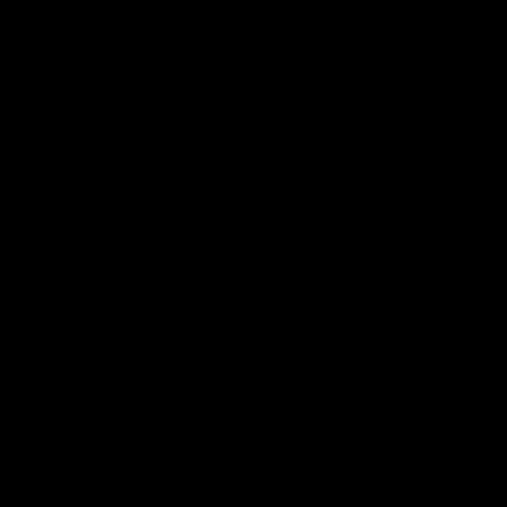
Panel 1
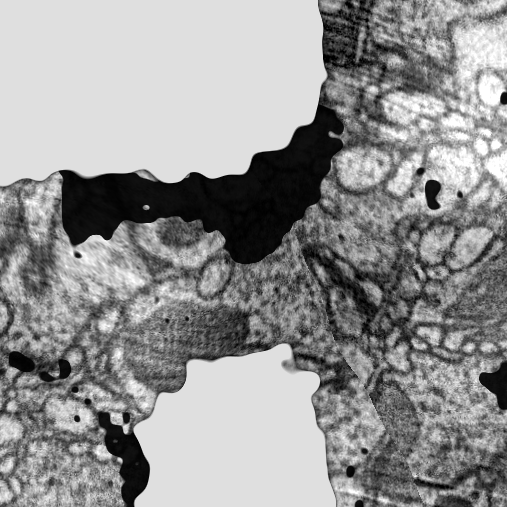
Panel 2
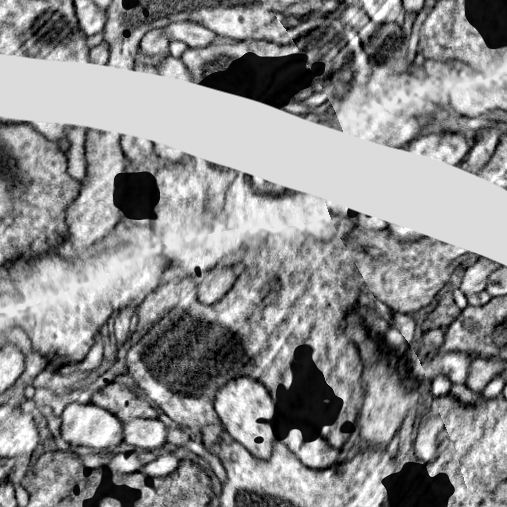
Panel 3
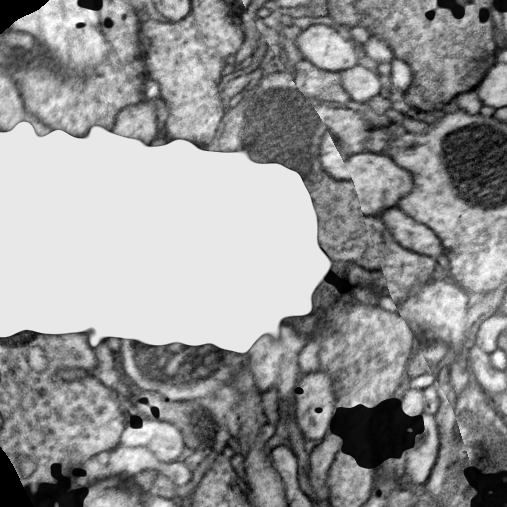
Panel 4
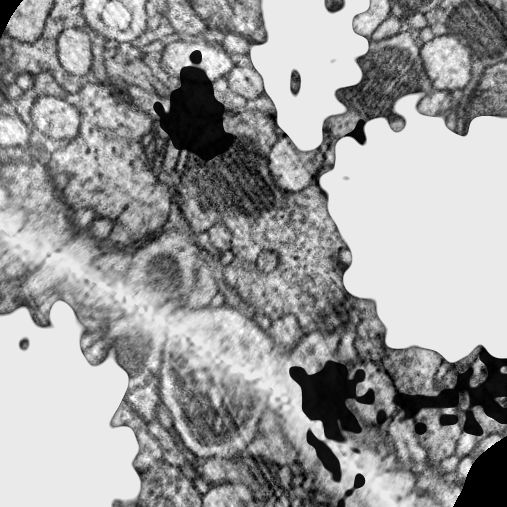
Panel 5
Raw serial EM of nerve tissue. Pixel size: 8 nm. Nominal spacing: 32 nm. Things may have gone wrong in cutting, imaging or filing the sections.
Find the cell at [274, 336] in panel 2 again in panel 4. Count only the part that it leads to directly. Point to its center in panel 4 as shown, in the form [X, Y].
[276, 128]

